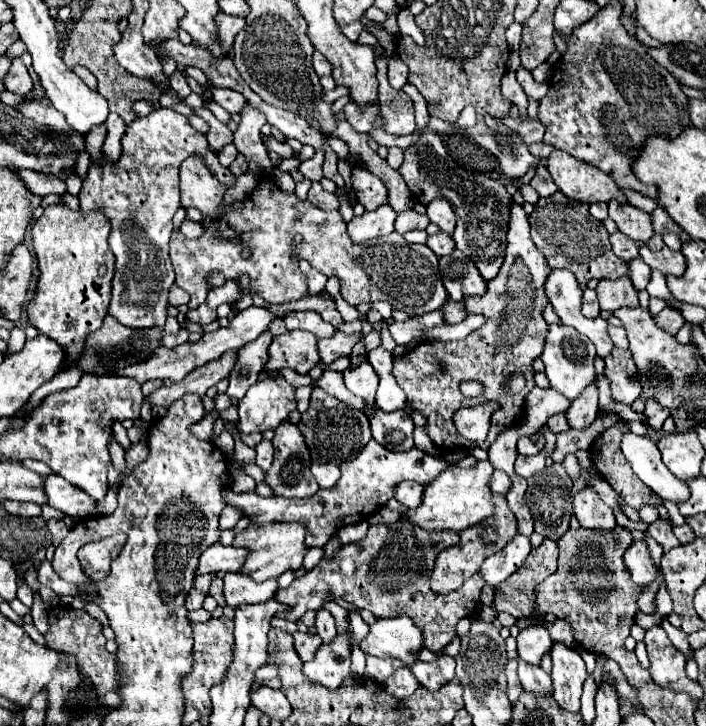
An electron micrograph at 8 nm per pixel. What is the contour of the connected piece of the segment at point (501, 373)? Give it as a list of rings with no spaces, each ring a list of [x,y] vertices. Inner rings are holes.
[[[512,204],[508,246],[498,276],[488,282],[488,290],[484,296],[468,296],[466,300],[462,300],[466,314],[480,314],[486,318],[486,324],[468,334],[464,340],[418,344],[404,356],[394,358],[394,378],[398,380],[398,386],[406,392],[406,398],[412,404],[412,408],[426,416],[424,430],[438,448],[470,450],[472,446],[480,446],[488,450],[488,446],[496,440],[500,432],[522,422],[524,400],[536,386],[532,362],[542,354],[542,344],[546,342],[548,332],[548,324],[542,318],[542,310],[548,304],[544,282],[546,276],[550,276],[550,272],[552,268],[546,264],[546,258],[542,256],[542,252],[538,252],[530,238],[530,224],[526,212],[520,204]],[[440,362],[446,366],[446,372],[440,372]],[[512,372],[522,372],[526,376],[526,388],[516,396],[508,396],[504,392],[504,382]],[[462,380],[476,380],[484,384],[484,392],[476,398],[466,398],[458,388]],[[486,400],[498,400],[500,410],[492,414],[492,428],[488,432],[486,442],[474,444],[472,440],[466,440],[458,434],[452,416],[458,408],[476,406]]]

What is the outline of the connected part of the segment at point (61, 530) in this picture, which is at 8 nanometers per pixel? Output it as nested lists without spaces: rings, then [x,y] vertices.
[[[48,520],[48,530],[52,532],[54,546],[58,546],[58,544],[60,544],[60,540],[64,540],[64,538],[66,538],[66,532],[68,532],[66,524],[64,524],[64,522],[60,522],[60,520]]]

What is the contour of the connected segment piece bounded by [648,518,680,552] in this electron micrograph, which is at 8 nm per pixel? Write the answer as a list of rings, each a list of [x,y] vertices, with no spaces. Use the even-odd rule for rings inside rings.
[[[658,518],[656,522],[652,522],[650,528],[648,528],[648,534],[662,546],[664,552],[670,552],[672,548],[680,546],[678,538],[672,534],[672,524],[664,518]]]

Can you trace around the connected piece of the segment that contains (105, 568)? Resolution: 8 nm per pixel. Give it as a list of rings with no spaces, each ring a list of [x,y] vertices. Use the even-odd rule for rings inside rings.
[[[114,534],[104,540],[82,546],[78,552],[78,560],[85,574],[95,582],[104,580],[110,572],[112,560],[118,558],[124,544],[126,544],[126,534]]]

